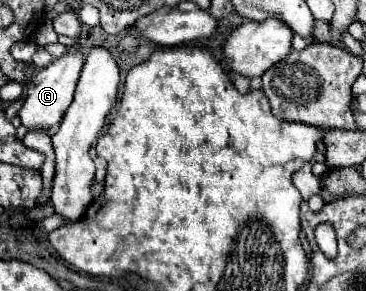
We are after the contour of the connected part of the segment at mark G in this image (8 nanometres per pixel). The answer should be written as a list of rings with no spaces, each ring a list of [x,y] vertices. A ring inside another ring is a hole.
[[[76,42],[72,46],[66,46],[66,52],[60,58],[56,58],[48,68],[36,72],[32,82],[26,86],[26,102],[24,102],[22,110],[18,112],[18,116],[26,128],[38,128],[38,126],[54,128],[60,124],[62,114],[72,104],[76,82],[78,82],[80,70],[84,66],[84,58],[86,58],[84,48]]]

